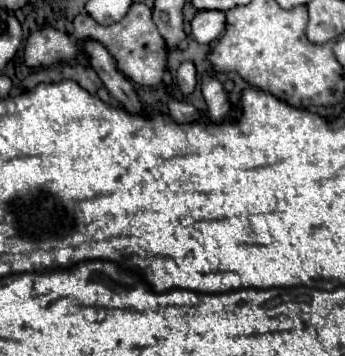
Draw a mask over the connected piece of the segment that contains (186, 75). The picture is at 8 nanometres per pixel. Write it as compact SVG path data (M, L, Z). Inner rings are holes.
M182 62L182 66L178 68L178 76L176 76L178 88L184 96L192 94L192 90L196 88L196 70L192 62Z

